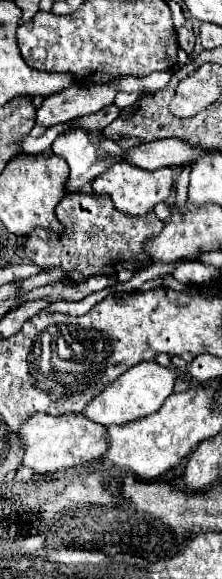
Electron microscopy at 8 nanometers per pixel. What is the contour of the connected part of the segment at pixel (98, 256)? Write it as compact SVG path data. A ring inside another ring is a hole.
M74 192L56 206L56 216L64 226L64 232L54 234L50 230L34 230L24 244L26 256L40 268L62 268L74 282L82 282L94 274L114 276L120 270L142 270L150 264L144 254L144 242L150 236L162 232L164 222L154 212L144 216L128 216L114 208L106 194Z

